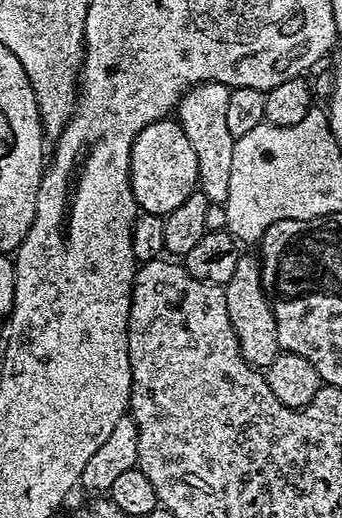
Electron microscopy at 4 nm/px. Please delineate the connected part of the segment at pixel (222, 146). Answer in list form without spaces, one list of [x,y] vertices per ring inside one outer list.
[[[202,82],[183,95],[175,111],[191,148],[195,148],[195,160],[199,160],[197,184],[210,203],[227,203],[227,184],[231,184],[231,168],[235,165],[235,140],[227,128],[227,100],[230,87],[222,82]]]

